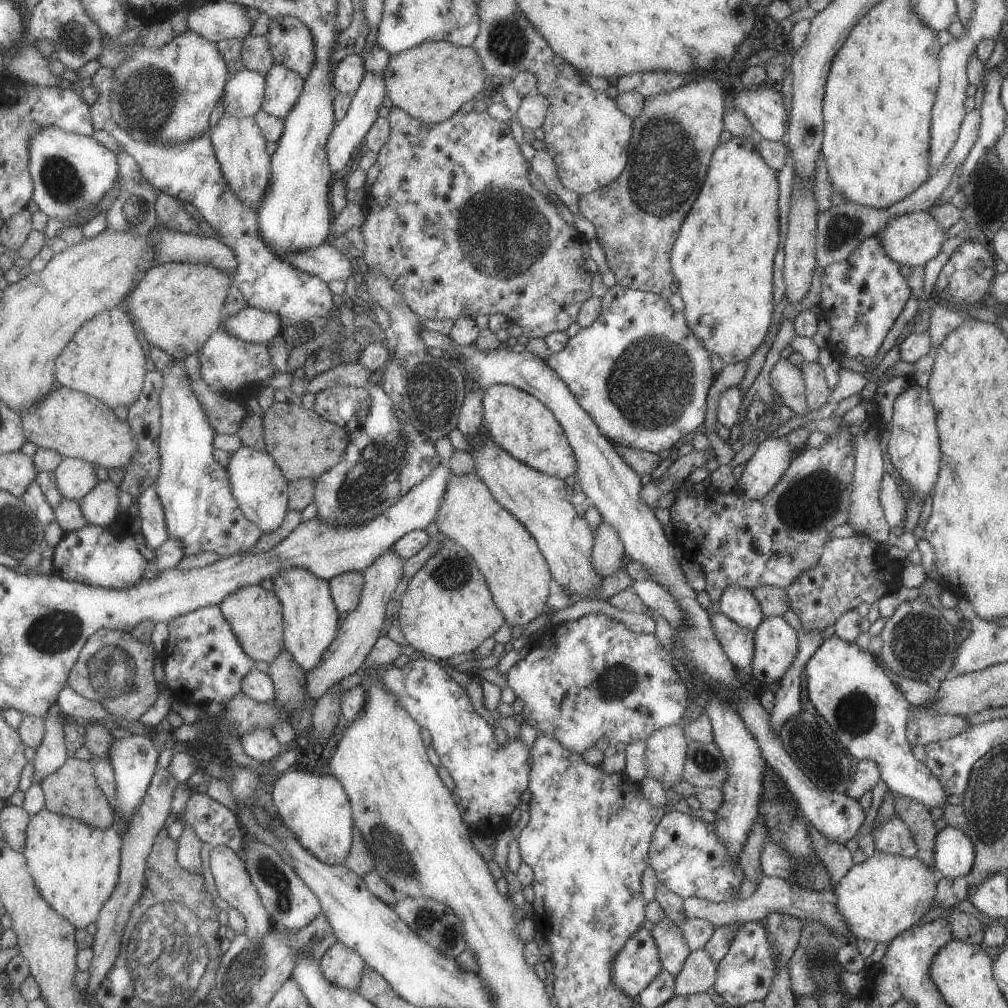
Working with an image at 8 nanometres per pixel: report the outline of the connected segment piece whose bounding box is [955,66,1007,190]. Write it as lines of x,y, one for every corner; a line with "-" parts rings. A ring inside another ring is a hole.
997,66
990,70
984,70
984,77
982,78
984,93
978,109
980,112
978,135
962,162
959,178
955,179
958,182
959,190
962,184
966,183
971,170
978,163
982,154
988,148
994,146
1006,127
1003,122
1007,112
1000,103
1000,84
1002,80
1002,72

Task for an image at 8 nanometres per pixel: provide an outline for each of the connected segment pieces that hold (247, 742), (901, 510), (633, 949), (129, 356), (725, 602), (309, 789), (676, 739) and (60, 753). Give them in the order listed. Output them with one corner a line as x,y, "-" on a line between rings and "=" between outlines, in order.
256,729
242,739
245,753
269,767
287,748
282,745
271,729
=
889,473
884,474
880,480
878,501
884,512
884,519
889,528
901,528
905,521
905,505
901,497
898,482
=
641,926
614,956
610,966
611,980
623,994
635,1000
661,969
655,941
=
115,307
86,322
56,360
56,377
61,386
97,397
114,409
131,408
143,392
148,373
145,348
131,320
123,307
=
729,585
723,589
717,610
735,624
752,631
764,617
753,593
739,585
=
305,771
283,773
275,782
273,804
303,848
323,863
343,865
353,842
354,817
346,791
333,775
=
678,724
667,725
654,730
645,740
644,766
645,776
651,777
665,788
672,788
682,779
682,770
686,757
688,739
=
45,716
46,735
41,746
36,749
36,755
31,762
34,773
33,782
41,783
51,773
60,769
69,758
64,733
65,724
59,722
57,716

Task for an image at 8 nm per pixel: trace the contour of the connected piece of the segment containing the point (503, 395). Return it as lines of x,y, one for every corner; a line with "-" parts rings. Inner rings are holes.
496,384
485,390
482,430
500,449
532,469
563,480
576,473
573,451
553,413
537,398
514,386

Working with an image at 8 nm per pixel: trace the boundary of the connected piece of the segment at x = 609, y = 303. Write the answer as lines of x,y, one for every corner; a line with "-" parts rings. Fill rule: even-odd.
616,284
608,288
603,297
600,298
600,311
597,318
587,327
580,329
576,335
569,337
565,346
559,352
550,353
545,362
564,382
564,385
576,398
579,406
591,417
603,436
621,446
633,447
648,453
657,453
659,450
671,449
683,435
695,430
697,426
705,424
703,419
705,417
705,398
707,398
707,390
709,390
709,386
711,386
715,377
714,371
711,369
709,355
708,350
700,345
698,338
687,326
684,314
681,311
675,311
666,299
653,293
646,293

